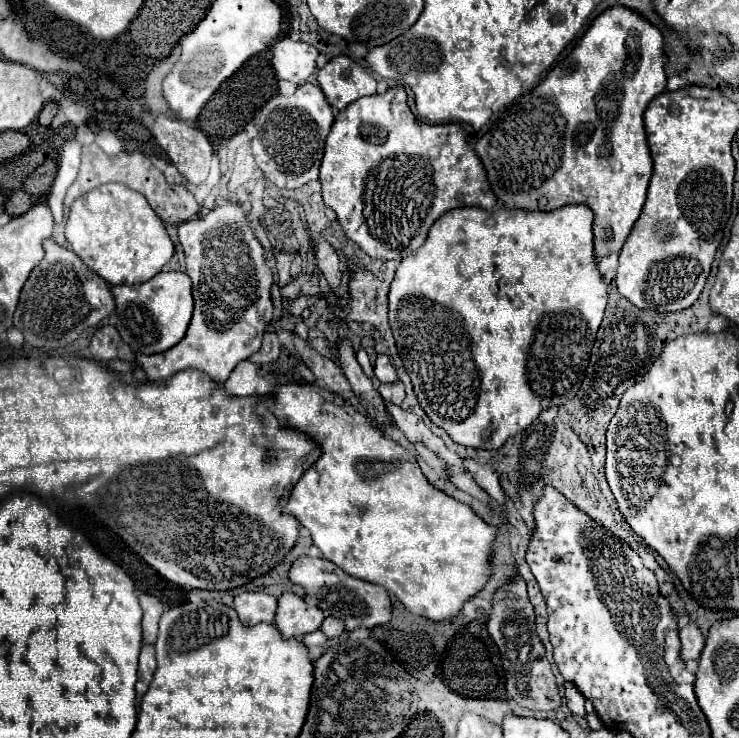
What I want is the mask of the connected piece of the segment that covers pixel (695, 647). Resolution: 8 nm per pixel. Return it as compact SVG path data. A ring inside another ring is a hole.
M688 623L686 627L680 629L680 641L682 641L682 659L698 659L702 649L704 649L704 635L698 629L696 623Z

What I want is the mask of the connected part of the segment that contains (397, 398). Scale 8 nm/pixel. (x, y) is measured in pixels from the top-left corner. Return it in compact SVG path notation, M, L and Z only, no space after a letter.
M396 381L396 383L390 383L390 385L380 385L378 391L380 391L380 395L382 395L386 401L390 401L390 403L394 403L394 405L402 405L402 401L404 401L404 397L406 397L402 381Z

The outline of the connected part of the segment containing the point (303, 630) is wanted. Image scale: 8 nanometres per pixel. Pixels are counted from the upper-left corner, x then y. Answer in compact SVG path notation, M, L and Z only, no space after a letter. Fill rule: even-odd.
M282 593L278 597L278 611L276 611L276 627L280 629L282 637L304 637L320 629L324 615L318 607L308 605L302 597L294 593Z

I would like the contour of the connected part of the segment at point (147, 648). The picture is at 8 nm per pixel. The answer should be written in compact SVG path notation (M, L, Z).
M144 645L142 653L140 653L140 667L138 667L138 681L136 681L136 699L138 699L138 703L140 703L142 695L148 691L154 669L156 669L154 645Z

